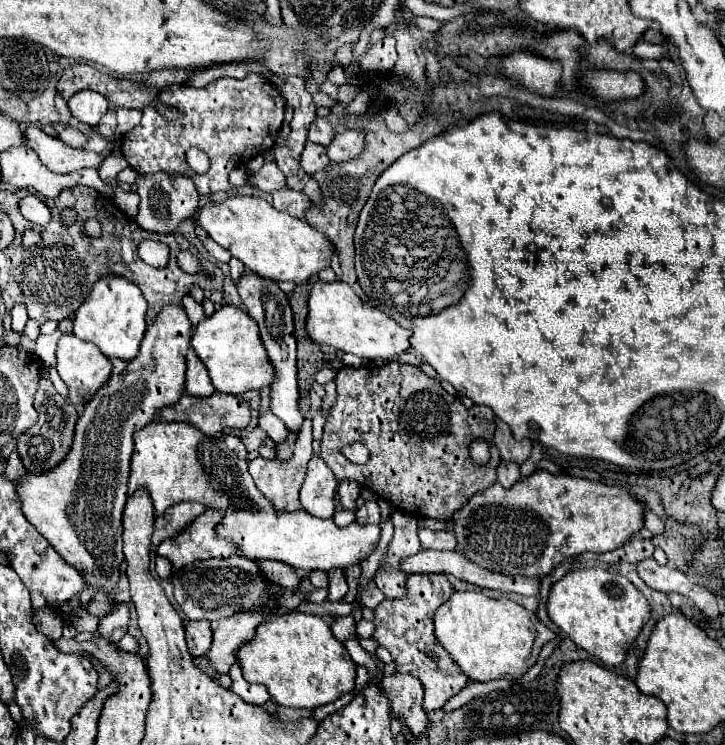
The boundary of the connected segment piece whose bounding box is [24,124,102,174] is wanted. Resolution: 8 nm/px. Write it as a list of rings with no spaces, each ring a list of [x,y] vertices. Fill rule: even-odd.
[[[34,124],[26,126],[24,140],[26,140],[26,146],[38,154],[40,162],[50,172],[56,172],[56,174],[68,174],[82,168],[98,168],[102,162],[100,154],[90,150],[70,148],[60,138],[46,134],[42,128]]]

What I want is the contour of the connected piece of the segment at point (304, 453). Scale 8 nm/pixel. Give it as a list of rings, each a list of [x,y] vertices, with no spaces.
[[[306,418],[302,424],[302,430],[298,434],[296,440],[296,448],[294,448],[294,456],[288,462],[276,462],[276,460],[266,460],[266,458],[256,458],[250,460],[248,466],[252,470],[252,478],[258,486],[258,490],[278,508],[278,510],[298,510],[300,502],[298,502],[298,486],[302,484],[304,472],[306,472],[306,464],[312,456],[312,420]]]

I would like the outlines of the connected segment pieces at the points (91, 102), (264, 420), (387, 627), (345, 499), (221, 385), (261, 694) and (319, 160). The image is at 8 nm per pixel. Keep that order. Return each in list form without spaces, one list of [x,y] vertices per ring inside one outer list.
[[[82,90],[68,100],[68,108],[72,116],[82,124],[96,126],[100,118],[108,112],[108,100],[94,90]]]
[[[264,410],[264,412],[260,412],[260,416],[258,416],[258,426],[276,442],[276,444],[280,444],[280,442],[284,442],[286,440],[286,436],[288,436],[288,430],[286,430],[286,426],[270,412],[270,410]]]
[[[412,574],[408,578],[408,594],[402,600],[384,600],[374,610],[376,632],[372,638],[390,650],[392,660],[398,664],[398,672],[420,678],[424,686],[424,706],[428,712],[442,708],[448,698],[458,694],[468,684],[466,674],[462,674],[462,670],[450,662],[448,654],[442,650],[442,646],[438,646],[438,640],[434,638],[432,616],[436,608],[452,596],[452,592],[452,584],[442,574]]]
[[[342,480],[340,484],[338,484],[338,494],[340,494],[340,502],[342,502],[342,506],[344,508],[348,508],[348,510],[352,510],[352,512],[356,512],[356,500],[361,495],[362,487],[358,482],[354,482],[354,480]]]
[[[222,306],[212,316],[204,318],[192,332],[190,346],[208,368],[210,380],[220,394],[242,394],[246,390],[260,390],[274,380],[266,350],[258,336],[256,322],[236,306]]]
[[[234,664],[230,668],[230,674],[228,676],[232,678],[232,692],[238,694],[240,698],[244,698],[246,702],[256,704],[256,706],[264,706],[270,700],[270,694],[266,690],[266,686],[262,686],[262,684],[248,684],[242,678],[242,672],[240,672],[240,666],[238,664]]]
[[[306,142],[304,150],[300,154],[300,168],[306,174],[314,174],[314,172],[324,170],[328,164],[330,164],[330,160],[326,156],[326,148],[318,146],[318,144],[312,144],[312,142]]]

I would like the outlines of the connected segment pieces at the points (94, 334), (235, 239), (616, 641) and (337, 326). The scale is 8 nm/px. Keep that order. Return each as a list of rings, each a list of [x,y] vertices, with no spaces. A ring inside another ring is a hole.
[[[102,278],[94,284],[90,298],[78,308],[74,316],[74,336],[92,342],[104,356],[130,362],[136,358],[144,330],[146,330],[146,300],[142,292],[126,278]]]
[[[230,196],[224,202],[208,202],[198,210],[198,218],[194,222],[204,228],[216,244],[230,250],[234,258],[244,262],[248,270],[262,278],[302,284],[312,274],[330,266],[330,254],[334,252],[328,238],[310,228],[306,220],[278,212],[266,200],[254,196]]]
[[[602,568],[572,570],[554,582],[546,610],[564,636],[588,654],[600,658],[606,666],[618,666],[626,658],[630,644],[650,616],[648,600],[634,588],[634,584],[624,576]]]
[[[314,282],[308,300],[306,318],[308,338],[318,346],[330,346],[340,352],[350,352],[366,360],[392,360],[396,354],[410,348],[410,330],[396,324],[378,308],[366,306],[356,292],[344,282]]]

